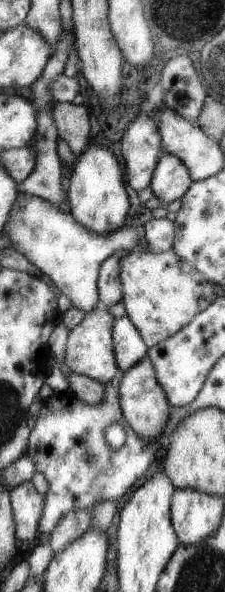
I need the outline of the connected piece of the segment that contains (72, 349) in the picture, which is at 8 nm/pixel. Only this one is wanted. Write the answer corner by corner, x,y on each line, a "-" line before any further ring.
97,305
91,309
73,329
68,331
65,357
63,363
69,371
75,375
89,377
98,383
105,384
107,381
119,375
111,335
111,323
113,317
107,312
107,308

